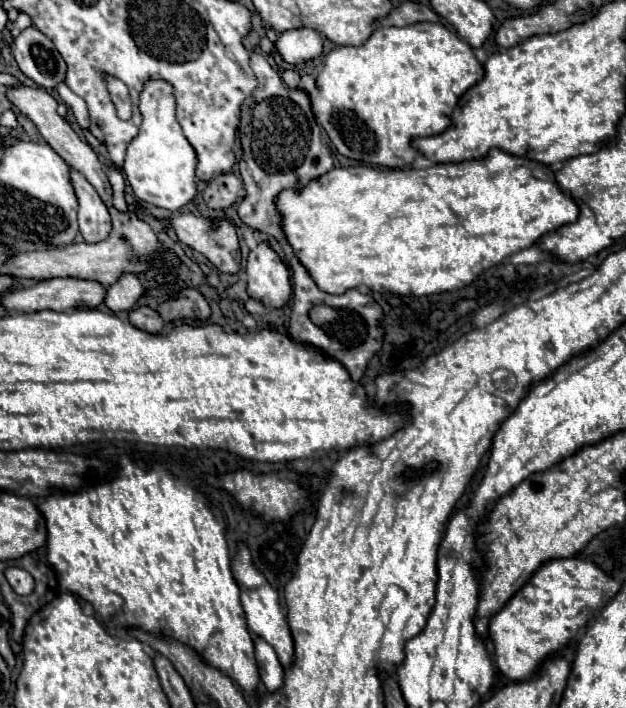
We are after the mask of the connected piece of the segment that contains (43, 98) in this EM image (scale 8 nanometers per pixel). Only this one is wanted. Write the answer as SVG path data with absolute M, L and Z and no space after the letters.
M20 84L20 86L8 88L8 90L6 90L6 98L8 98L24 116L28 116L28 118L36 124L36 128L38 128L38 132L42 134L42 138L62 156L62 160L64 160L68 166L72 166L72 168L76 168L78 172L82 172L82 176L96 188L96 192L100 194L100 198L110 206L110 192L112 192L112 188L110 188L110 184L108 184L108 176L104 174L98 156L94 154L94 150L92 150L86 142L80 140L80 136L70 128L70 124L58 116L58 112L56 112L58 102L52 98L52 94L48 94L44 88L30 88L30 86Z

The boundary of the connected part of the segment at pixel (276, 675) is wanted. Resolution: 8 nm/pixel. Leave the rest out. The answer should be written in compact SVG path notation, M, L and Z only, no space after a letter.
M256 638L254 640L254 656L256 656L256 664L258 664L258 672L260 672L260 678L264 682L264 686L274 692L274 688L280 688L282 686L282 664L274 652L274 648L264 642L262 638Z

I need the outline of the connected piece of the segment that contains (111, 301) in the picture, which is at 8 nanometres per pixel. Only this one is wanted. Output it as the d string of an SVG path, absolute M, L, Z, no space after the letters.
M124 272L114 284L108 286L104 302L112 312L130 310L134 306L134 302L142 296L142 292L144 292L144 288L142 288L140 280L136 278L136 274Z

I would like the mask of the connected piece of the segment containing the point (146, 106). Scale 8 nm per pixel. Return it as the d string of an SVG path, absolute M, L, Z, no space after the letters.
M146 80L144 90L140 92L140 114L142 124L138 136L128 144L124 174L130 182L134 194L152 206L166 208L170 212L180 210L190 204L196 196L196 150L182 134L182 128L176 120L176 100L172 84L166 80Z

